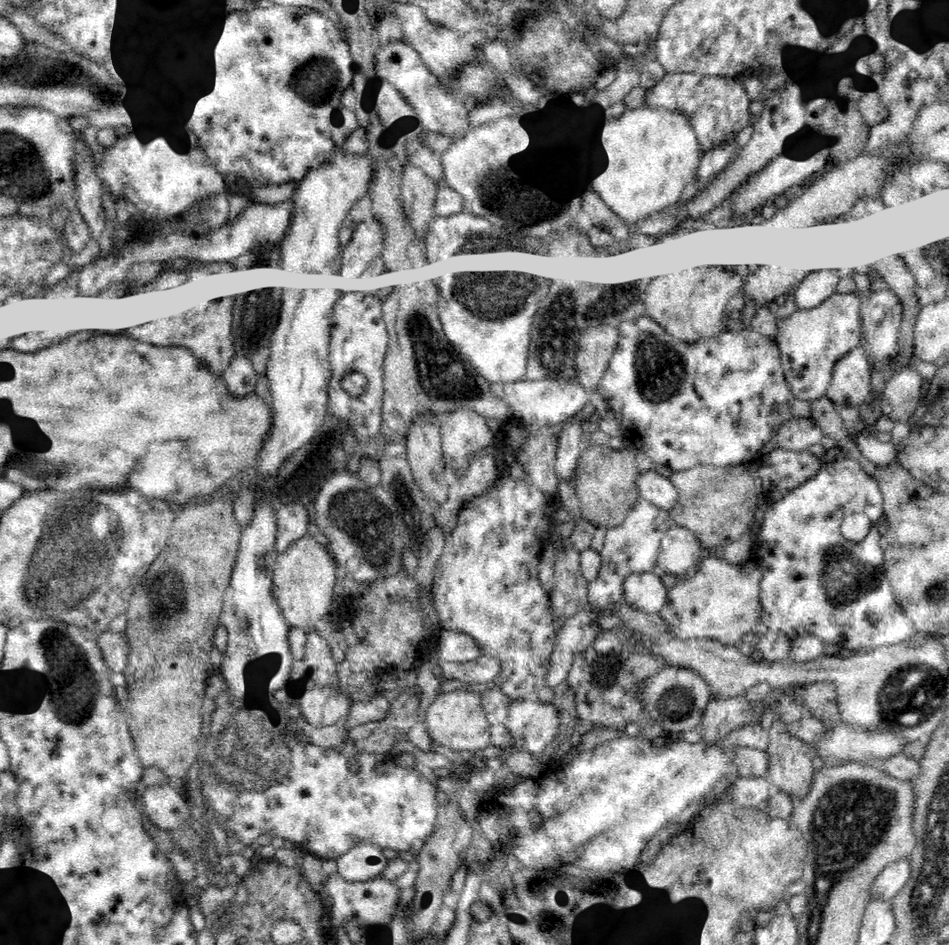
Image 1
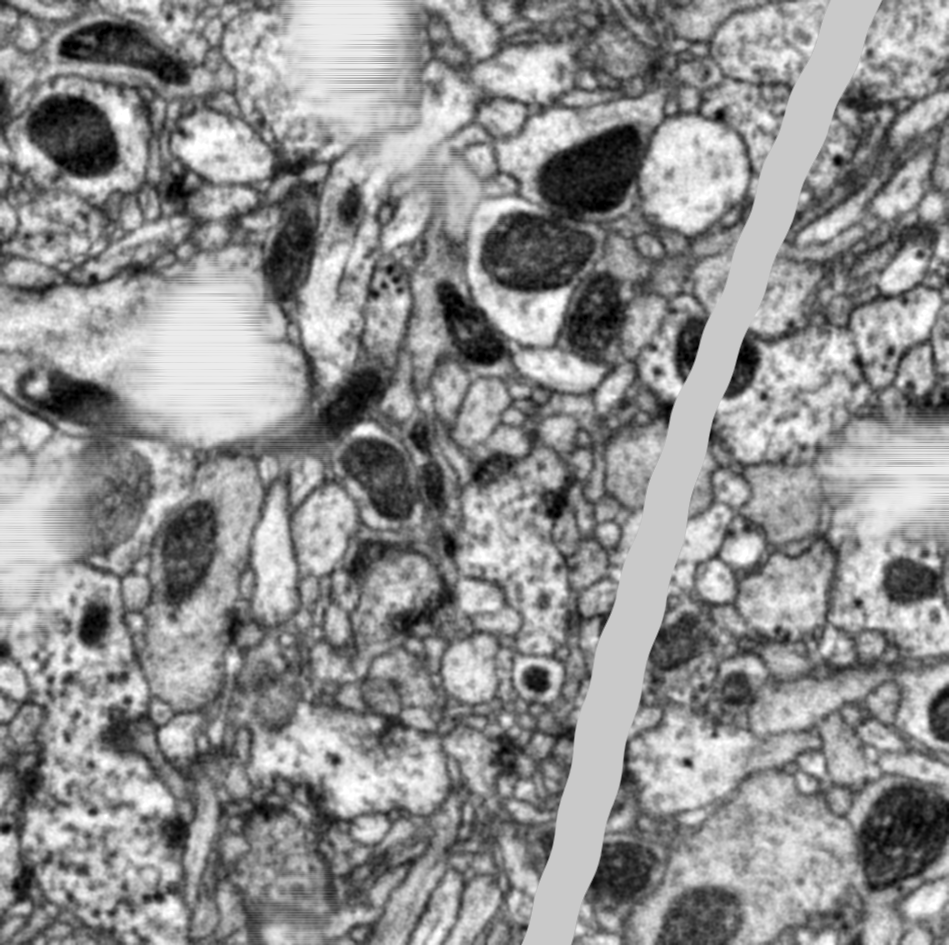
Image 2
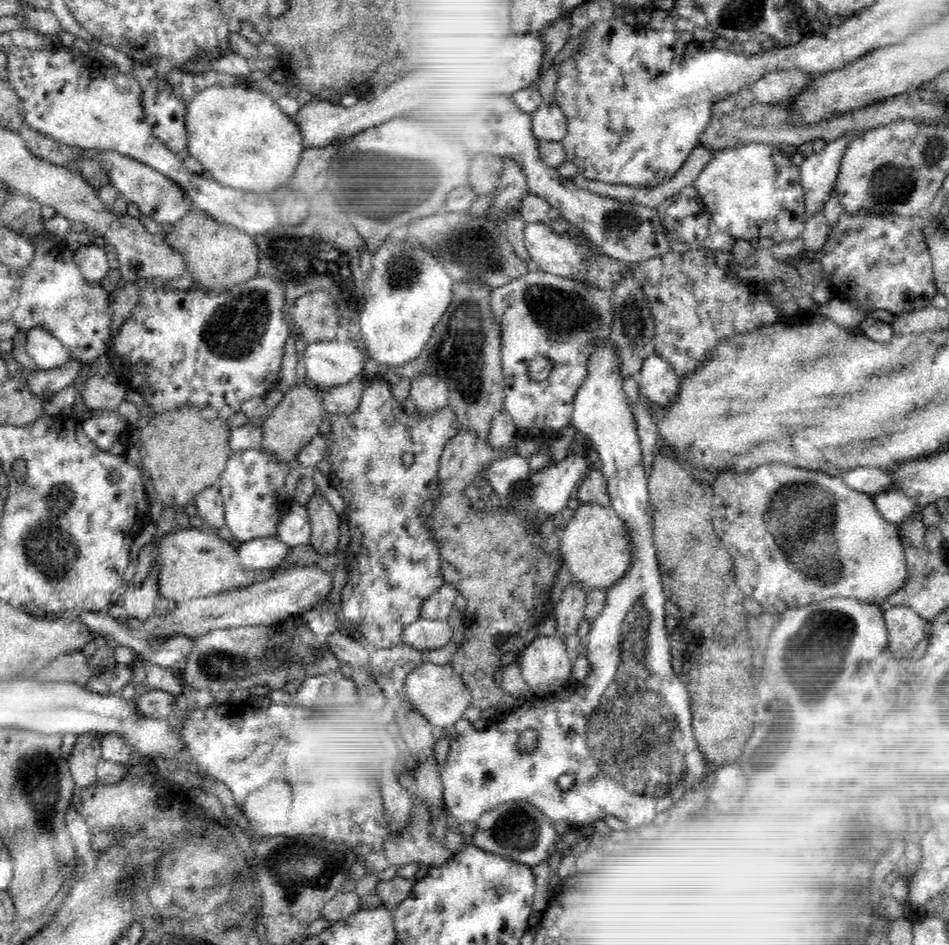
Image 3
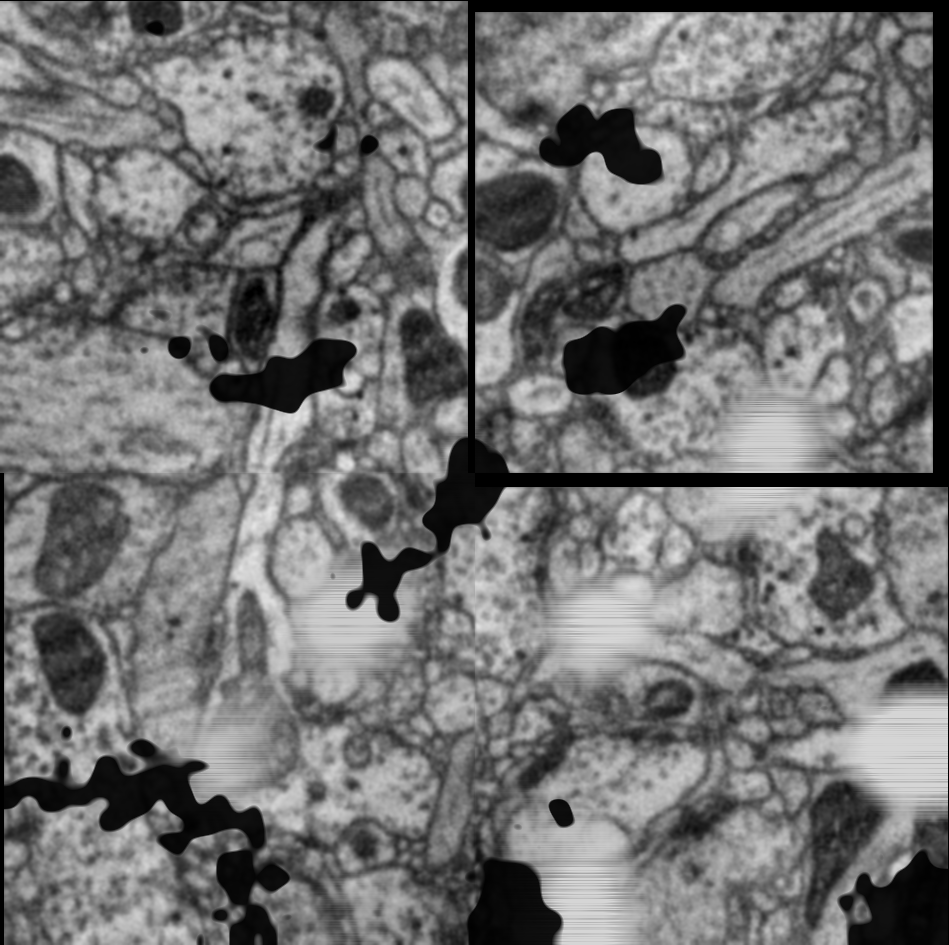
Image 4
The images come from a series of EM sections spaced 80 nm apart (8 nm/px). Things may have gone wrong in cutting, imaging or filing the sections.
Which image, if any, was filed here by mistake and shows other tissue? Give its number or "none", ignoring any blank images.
none

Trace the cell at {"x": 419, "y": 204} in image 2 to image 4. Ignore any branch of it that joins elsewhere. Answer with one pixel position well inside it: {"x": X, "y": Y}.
{"x": 344, "y": 264}

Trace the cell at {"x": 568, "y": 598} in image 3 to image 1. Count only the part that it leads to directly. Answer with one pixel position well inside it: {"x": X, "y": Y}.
{"x": 321, "y": 666}

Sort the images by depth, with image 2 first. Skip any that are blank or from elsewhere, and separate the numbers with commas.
2, 1, 4, 3

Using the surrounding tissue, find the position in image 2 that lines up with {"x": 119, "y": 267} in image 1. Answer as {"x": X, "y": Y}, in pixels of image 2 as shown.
{"x": 170, "y": 235}

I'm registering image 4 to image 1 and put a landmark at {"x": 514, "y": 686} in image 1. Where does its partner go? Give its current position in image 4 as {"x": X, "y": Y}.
{"x": 509, "y": 678}

